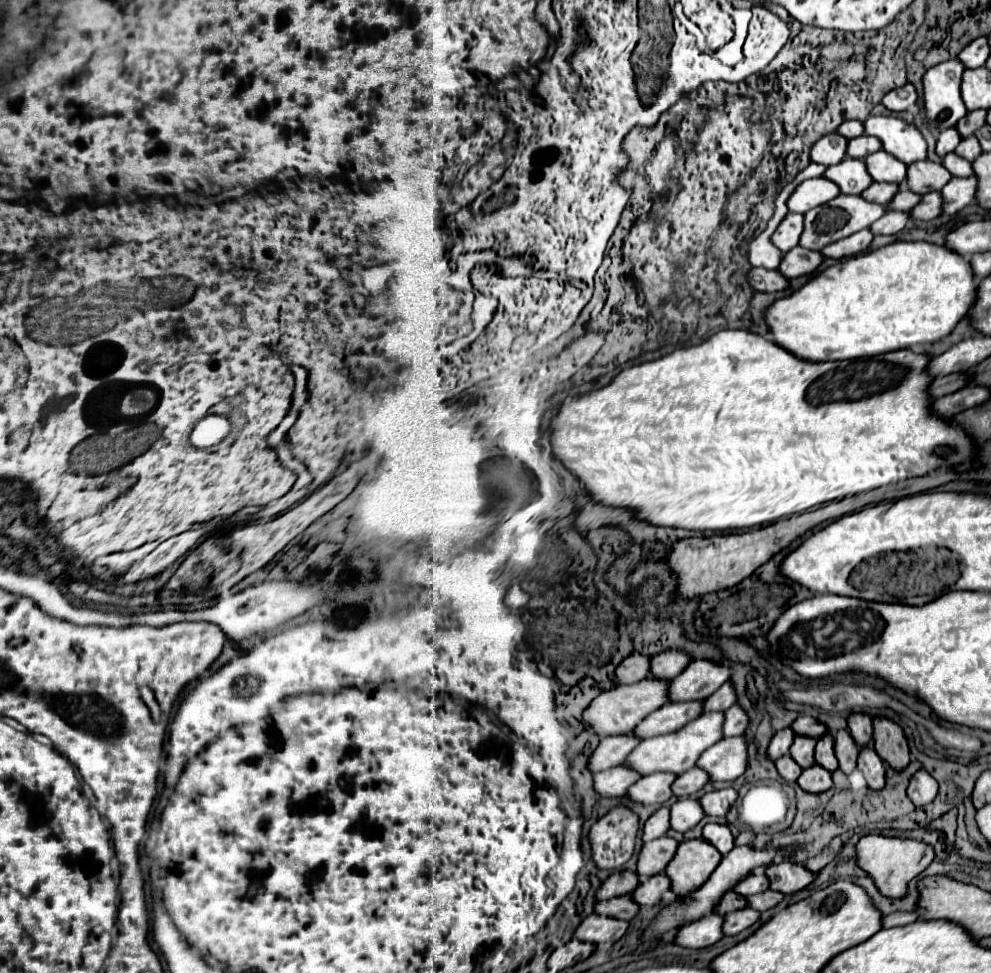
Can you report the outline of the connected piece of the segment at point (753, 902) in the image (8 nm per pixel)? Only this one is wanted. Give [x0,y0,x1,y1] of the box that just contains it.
[749,890,783,912]

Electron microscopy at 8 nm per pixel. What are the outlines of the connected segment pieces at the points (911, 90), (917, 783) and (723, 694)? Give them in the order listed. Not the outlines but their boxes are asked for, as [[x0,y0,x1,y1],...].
[[881,84,919,112],[907,770,937,806],[705,682,737,712]]

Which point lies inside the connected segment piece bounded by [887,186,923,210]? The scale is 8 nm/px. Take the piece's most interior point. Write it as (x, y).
(905, 200)

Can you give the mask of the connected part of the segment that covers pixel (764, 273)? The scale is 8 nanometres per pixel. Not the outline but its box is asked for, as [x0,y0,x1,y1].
[749,268,789,292]

